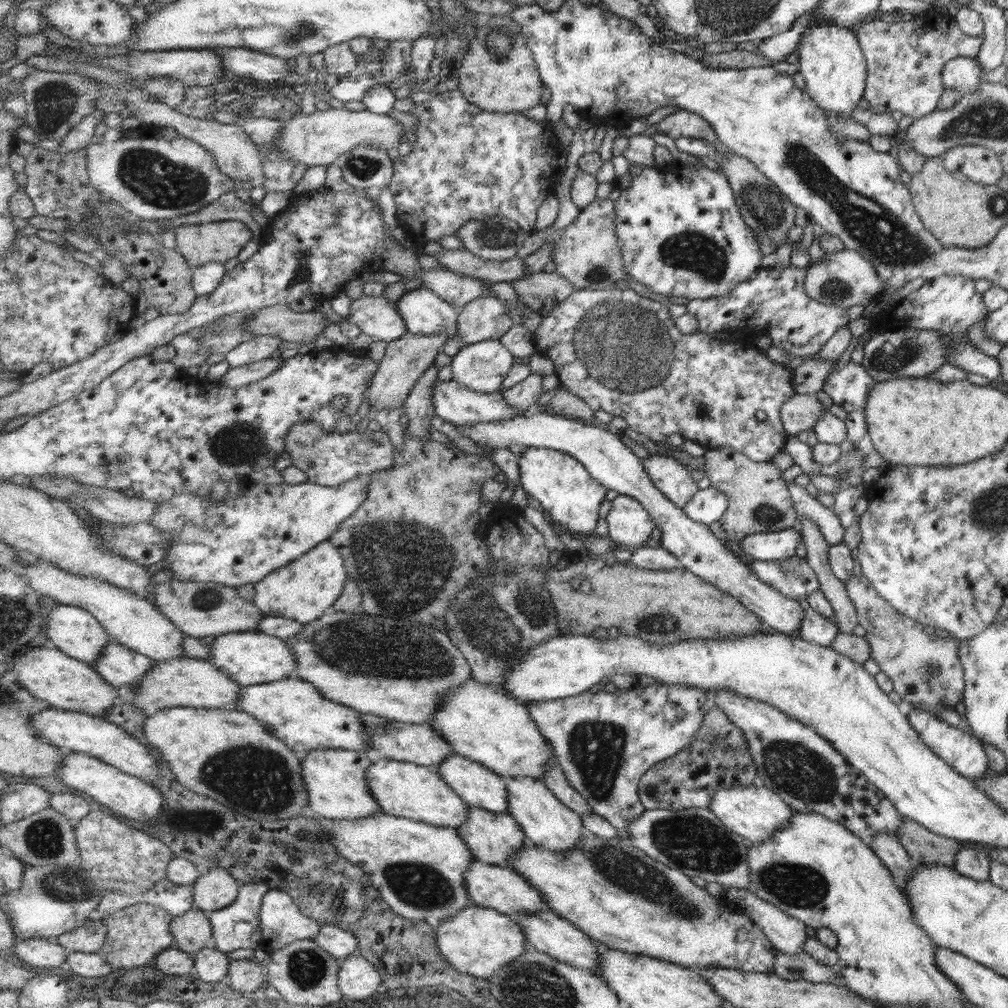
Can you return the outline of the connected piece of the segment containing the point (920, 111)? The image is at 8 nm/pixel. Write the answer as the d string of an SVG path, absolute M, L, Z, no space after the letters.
M932 9L906 22L865 20L855 37L865 59L866 78L862 98L867 102L868 109L875 114L897 110L912 120L936 108L944 89L941 83L944 62L958 56L974 57L982 42L981 37L967 36L959 31L955 16L935 13Z

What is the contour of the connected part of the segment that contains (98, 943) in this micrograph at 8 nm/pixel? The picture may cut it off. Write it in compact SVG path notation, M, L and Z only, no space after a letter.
M87 920L83 926L58 936L53 942L77 950L77 952L99 952L106 944L108 928L102 920Z

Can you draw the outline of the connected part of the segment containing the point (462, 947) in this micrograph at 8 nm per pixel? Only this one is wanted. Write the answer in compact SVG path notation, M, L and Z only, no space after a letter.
M477 904L467 905L460 913L435 923L435 929L441 954L459 972L477 978L494 976L497 970L509 966L516 958L532 949L522 926L515 918Z

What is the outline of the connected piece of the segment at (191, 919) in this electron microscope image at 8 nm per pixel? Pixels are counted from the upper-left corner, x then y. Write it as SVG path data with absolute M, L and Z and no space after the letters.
M193 908L183 916L174 917L170 926L176 946L183 952L196 954L214 938L214 926L204 910Z

